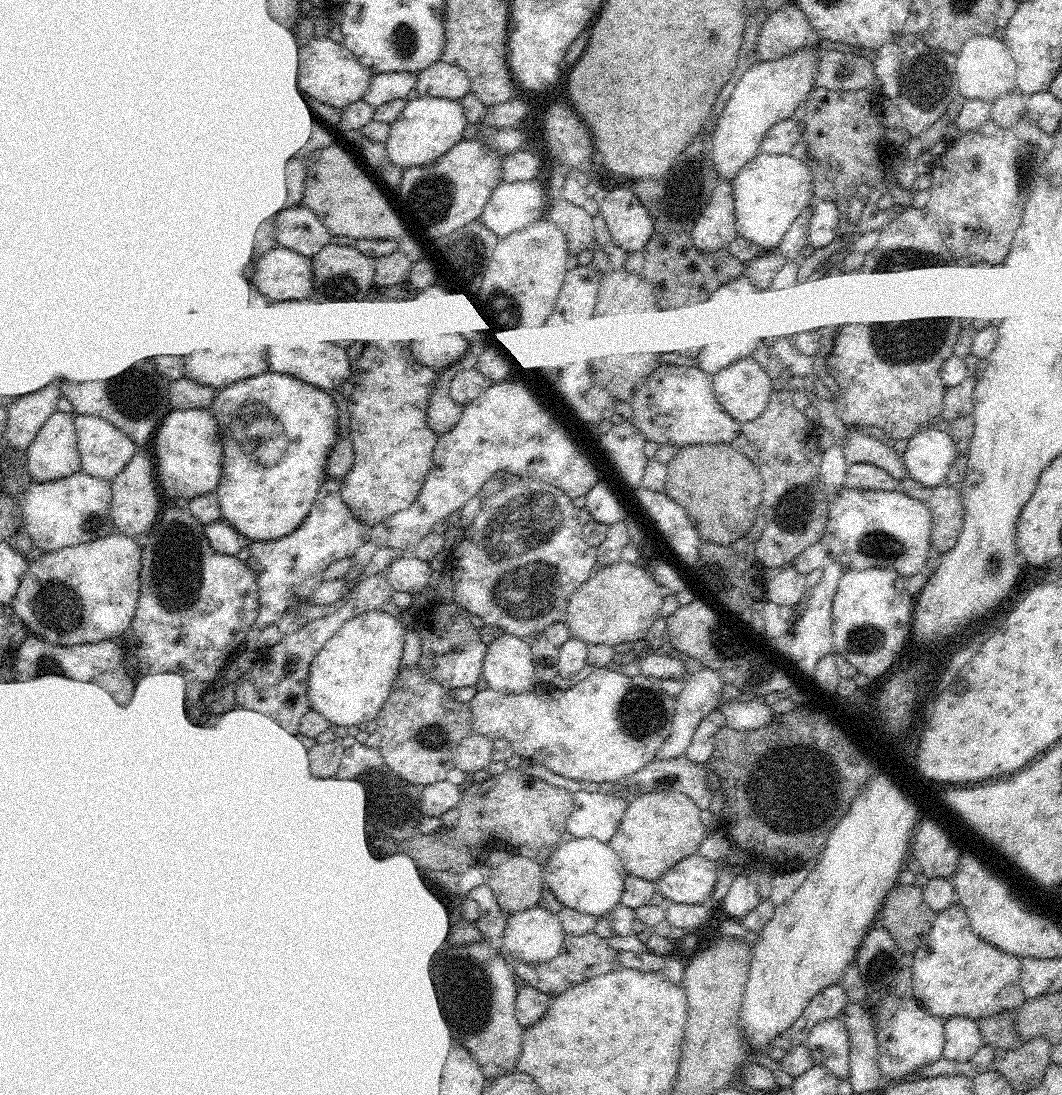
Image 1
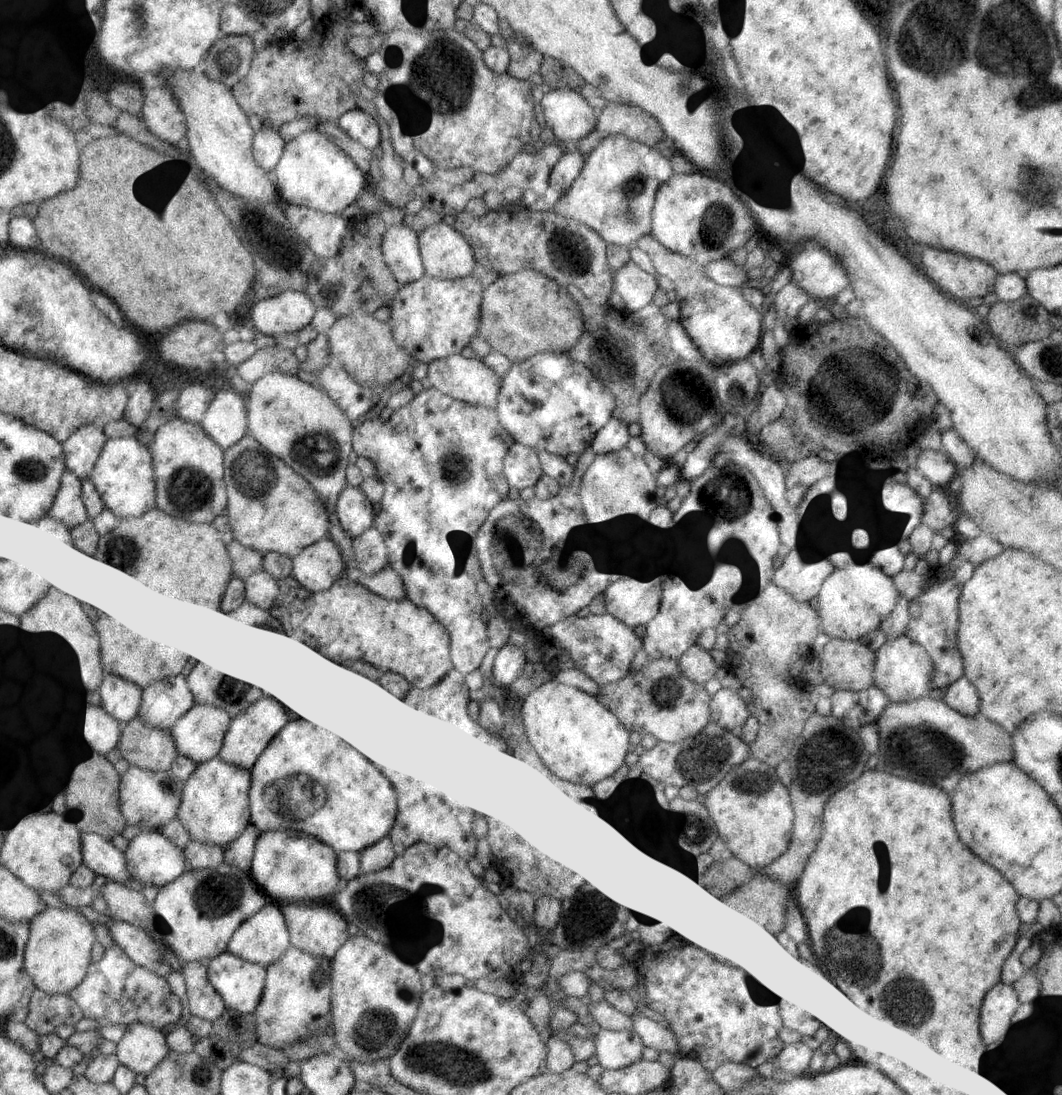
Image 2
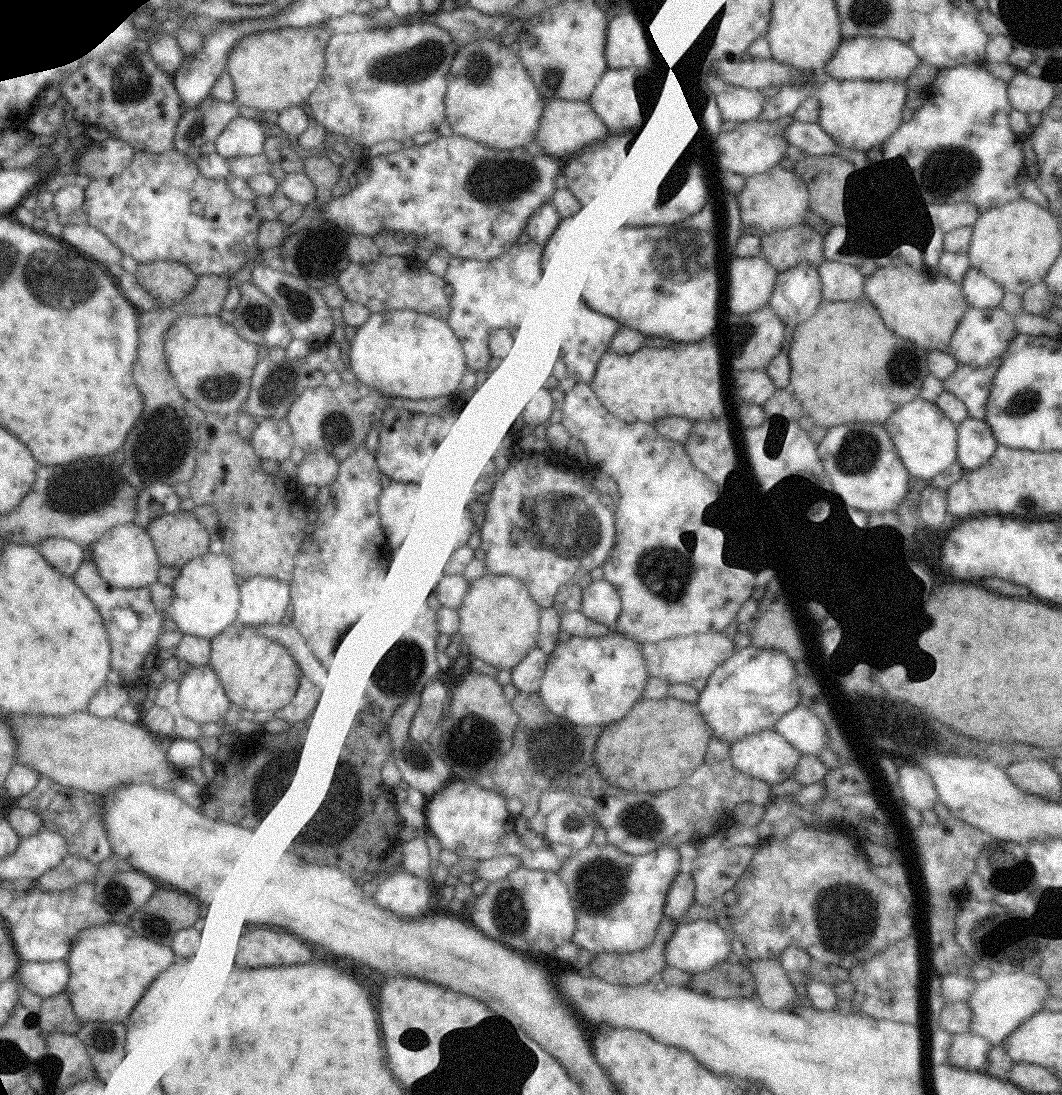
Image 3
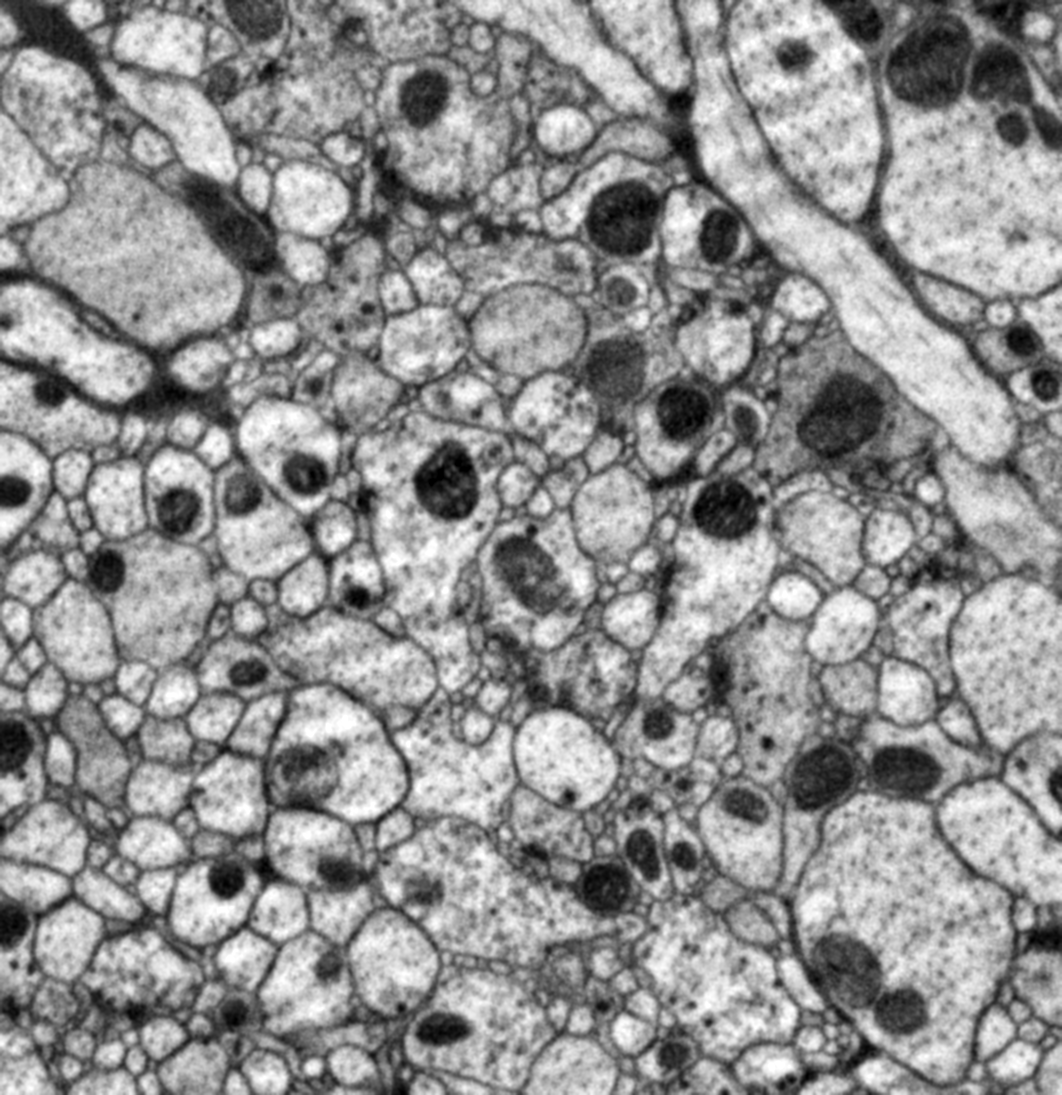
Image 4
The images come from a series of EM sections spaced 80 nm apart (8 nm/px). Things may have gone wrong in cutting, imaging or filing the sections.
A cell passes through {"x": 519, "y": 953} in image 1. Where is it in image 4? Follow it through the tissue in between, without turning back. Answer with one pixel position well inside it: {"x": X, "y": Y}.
{"x": 907, "y": 695}

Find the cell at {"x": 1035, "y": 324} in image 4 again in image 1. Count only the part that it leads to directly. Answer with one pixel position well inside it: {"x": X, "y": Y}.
{"x": 956, "y": 975}

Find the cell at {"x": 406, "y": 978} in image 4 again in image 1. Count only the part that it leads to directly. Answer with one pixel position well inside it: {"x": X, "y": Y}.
{"x": 88, "y": 592}

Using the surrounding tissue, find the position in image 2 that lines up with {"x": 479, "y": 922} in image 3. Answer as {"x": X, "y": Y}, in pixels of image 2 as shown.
{"x": 752, "y": 226}

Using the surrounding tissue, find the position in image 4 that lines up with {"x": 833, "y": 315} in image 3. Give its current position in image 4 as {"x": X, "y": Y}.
{"x": 152, "y": 650}

